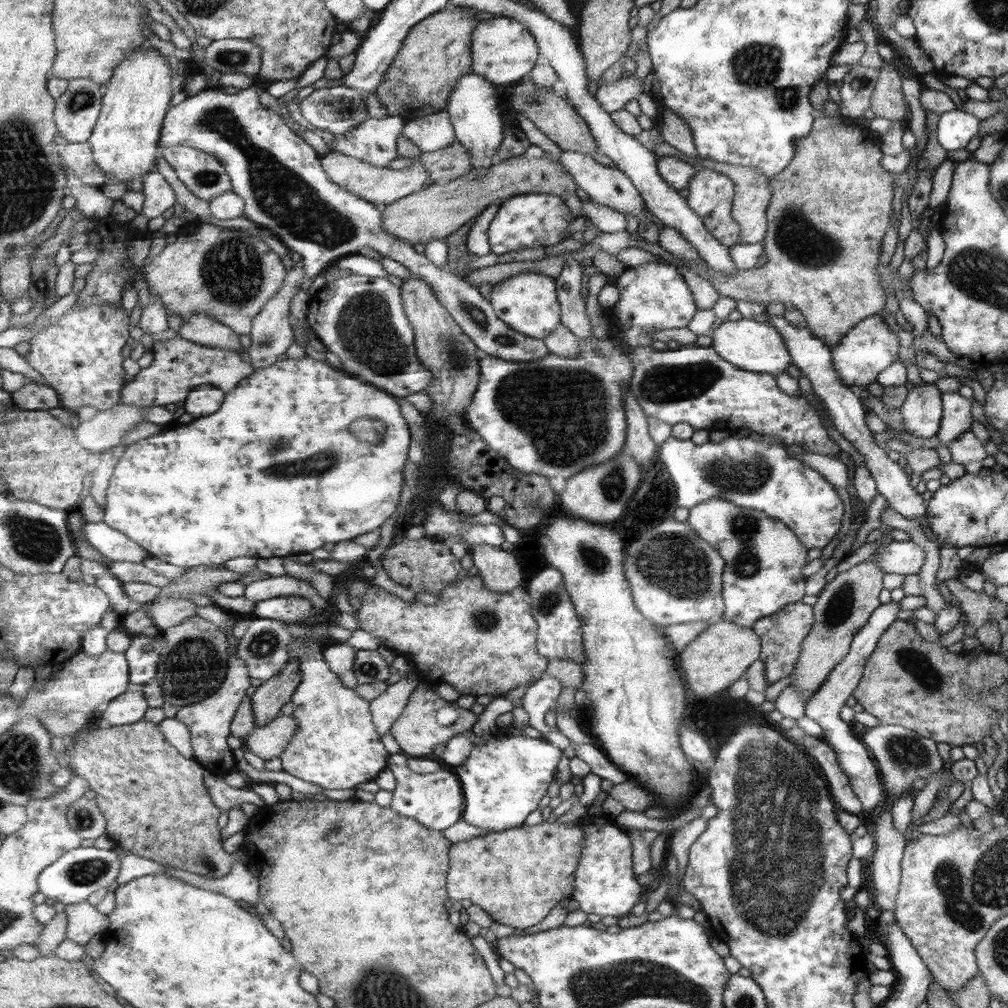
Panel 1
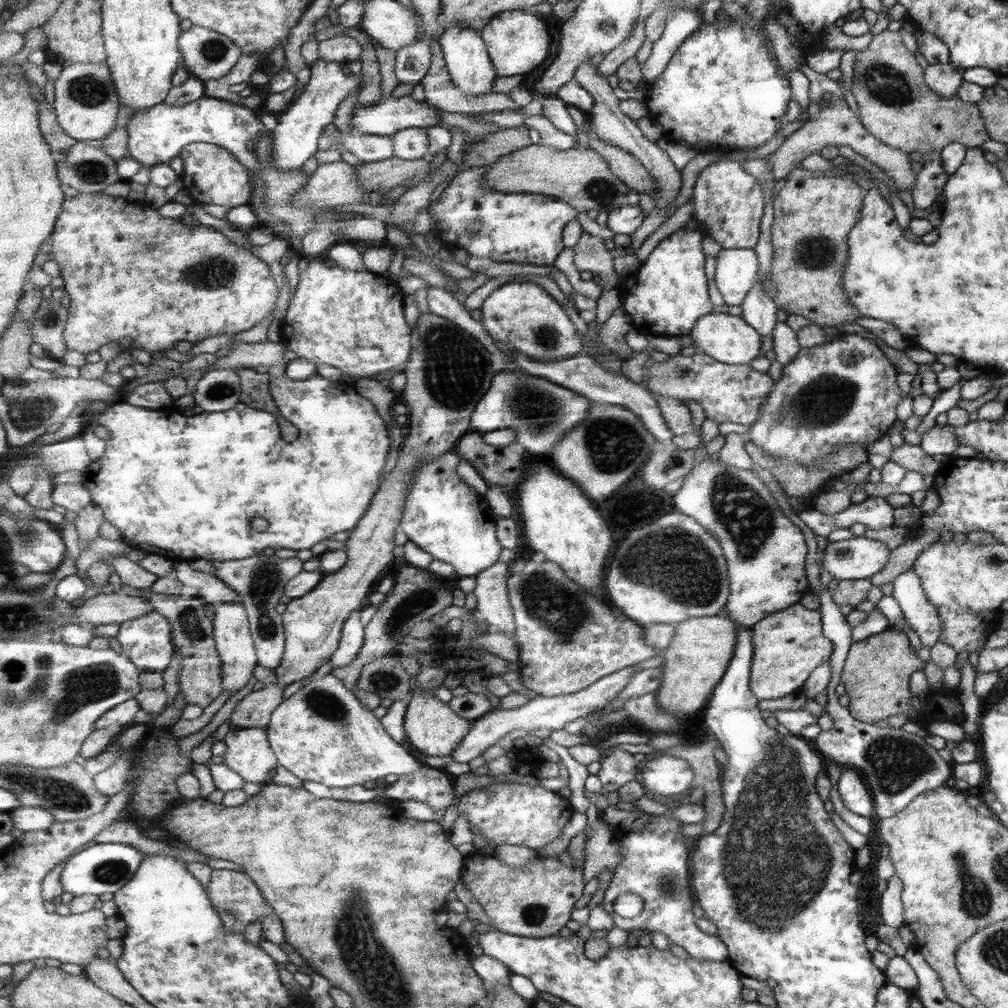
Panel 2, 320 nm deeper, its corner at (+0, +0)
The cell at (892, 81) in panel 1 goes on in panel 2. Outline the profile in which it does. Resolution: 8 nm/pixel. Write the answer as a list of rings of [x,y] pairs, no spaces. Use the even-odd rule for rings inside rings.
[[[878,27],[871,42],[855,56],[851,93],[863,128],[885,146],[907,154],[917,152],[923,156],[931,151],[940,154],[951,142],[958,142],[965,150],[980,148],[989,136],[977,104],[963,102],[956,95],[953,98],[935,96],[923,84],[924,70],[905,50],[899,36],[897,32]]]

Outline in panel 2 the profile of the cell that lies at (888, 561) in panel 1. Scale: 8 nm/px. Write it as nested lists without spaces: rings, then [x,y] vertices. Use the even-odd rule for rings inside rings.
[[[863,535],[837,543],[828,542],[821,552],[821,569],[837,581],[869,579],[885,566],[885,562],[889,560],[889,554],[890,551],[885,544],[868,540]]]

